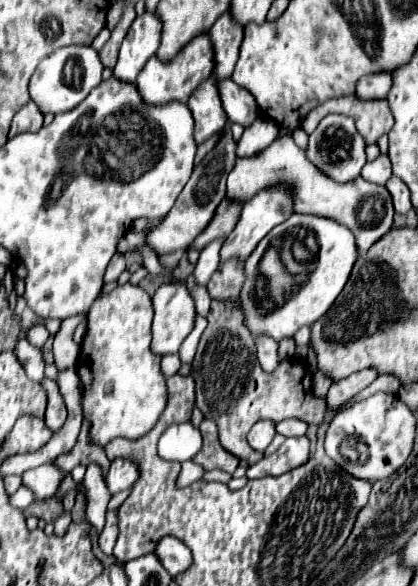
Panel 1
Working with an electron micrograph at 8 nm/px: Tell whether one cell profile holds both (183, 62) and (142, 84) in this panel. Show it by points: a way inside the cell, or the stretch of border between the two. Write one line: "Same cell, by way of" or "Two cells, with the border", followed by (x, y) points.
Same cell, by way of (146, 80)

